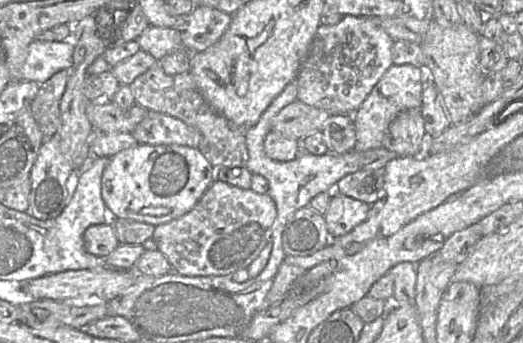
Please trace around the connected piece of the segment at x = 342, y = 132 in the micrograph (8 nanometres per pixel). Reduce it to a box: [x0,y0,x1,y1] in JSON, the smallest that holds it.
[321,114,356,154]

